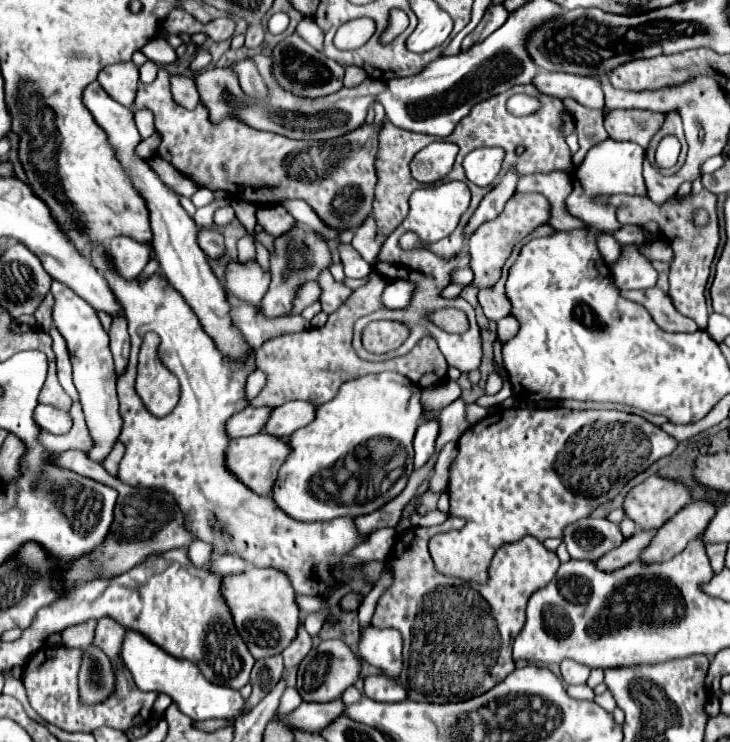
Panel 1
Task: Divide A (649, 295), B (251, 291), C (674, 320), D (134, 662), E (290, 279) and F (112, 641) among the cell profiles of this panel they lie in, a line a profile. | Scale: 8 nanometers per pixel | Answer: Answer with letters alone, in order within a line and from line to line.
A C
B
D
E
F

